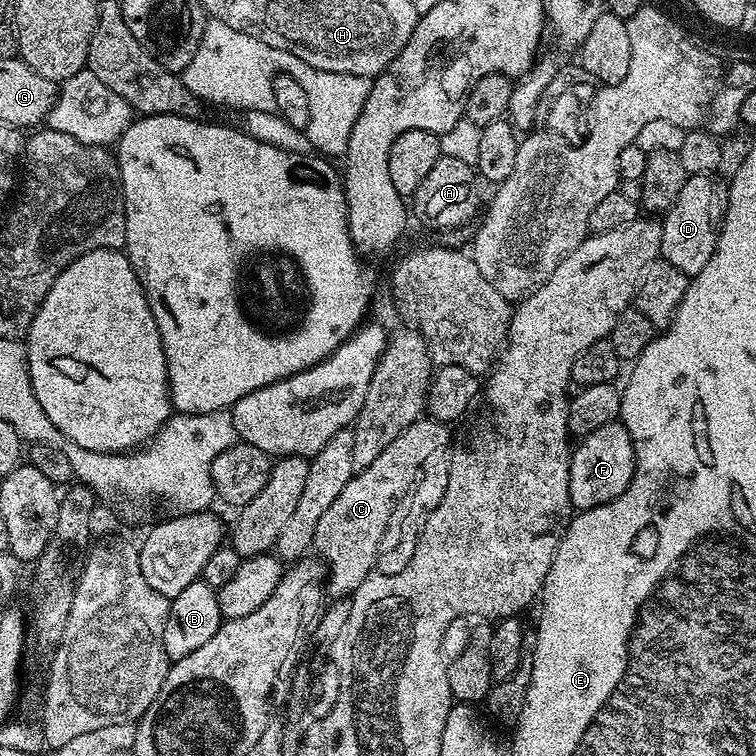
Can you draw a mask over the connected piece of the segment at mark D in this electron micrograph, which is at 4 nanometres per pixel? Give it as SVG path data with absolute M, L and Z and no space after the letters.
M712 174L689 176L686 186L682 186L682 194L678 194L678 202L674 202L674 206L662 216L660 256L670 262L670 266L678 266L678 270L689 278L698 275L702 266L710 262L710 254L714 254L720 237L718 225L722 220L722 196L716 193L716 179Z

